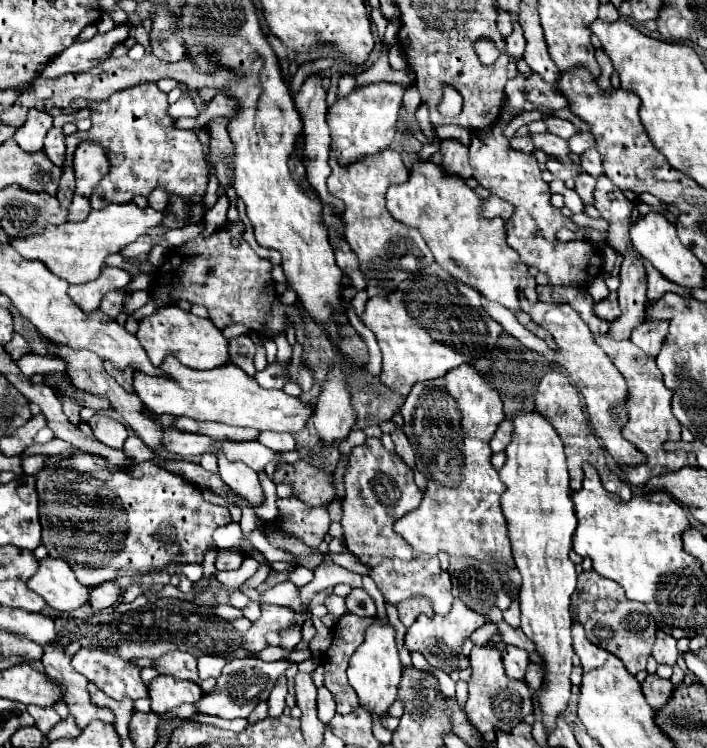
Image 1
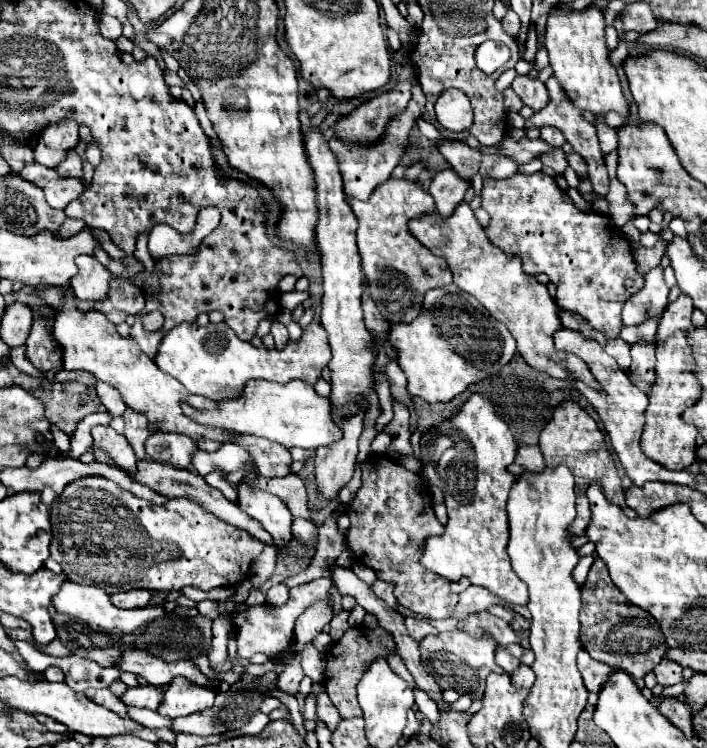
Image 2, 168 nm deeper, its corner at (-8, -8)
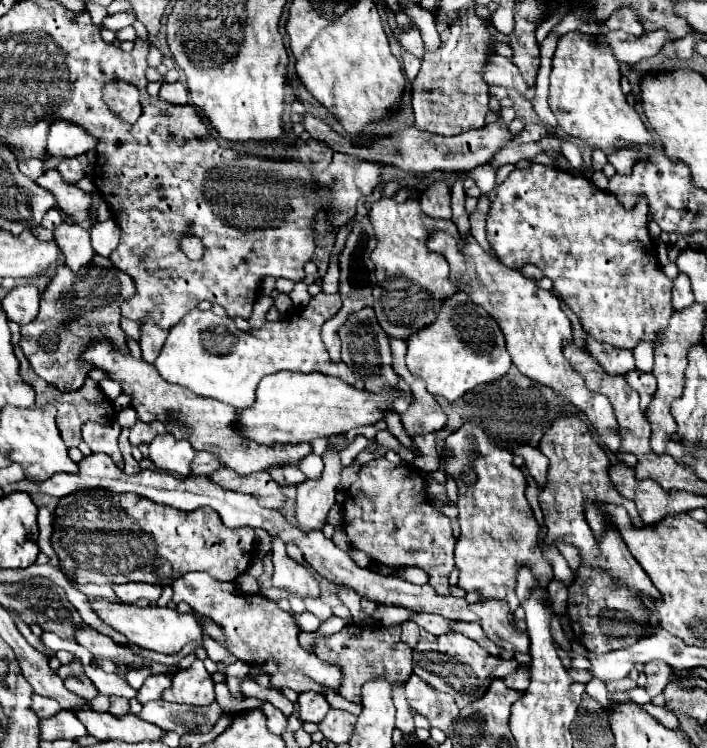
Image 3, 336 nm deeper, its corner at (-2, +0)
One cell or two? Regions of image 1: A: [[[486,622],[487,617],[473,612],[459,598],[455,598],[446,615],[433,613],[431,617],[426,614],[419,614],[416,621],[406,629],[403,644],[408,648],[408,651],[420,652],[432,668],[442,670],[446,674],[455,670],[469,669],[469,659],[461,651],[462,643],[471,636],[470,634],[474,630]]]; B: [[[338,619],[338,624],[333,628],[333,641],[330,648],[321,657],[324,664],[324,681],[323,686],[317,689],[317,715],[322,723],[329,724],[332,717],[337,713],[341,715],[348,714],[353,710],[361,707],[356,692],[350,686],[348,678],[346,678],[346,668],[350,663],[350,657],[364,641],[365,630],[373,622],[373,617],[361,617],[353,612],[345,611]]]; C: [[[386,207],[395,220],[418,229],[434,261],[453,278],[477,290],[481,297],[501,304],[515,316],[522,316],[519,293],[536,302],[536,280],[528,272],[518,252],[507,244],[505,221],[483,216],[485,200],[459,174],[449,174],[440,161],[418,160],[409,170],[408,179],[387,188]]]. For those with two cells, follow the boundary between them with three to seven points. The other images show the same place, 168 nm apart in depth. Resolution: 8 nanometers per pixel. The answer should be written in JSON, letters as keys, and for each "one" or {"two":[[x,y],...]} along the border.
{"A":"one","B":{"two":[[323,686],[332,695],[335,702],[334,708],[337,712]]},"C":"one"}

